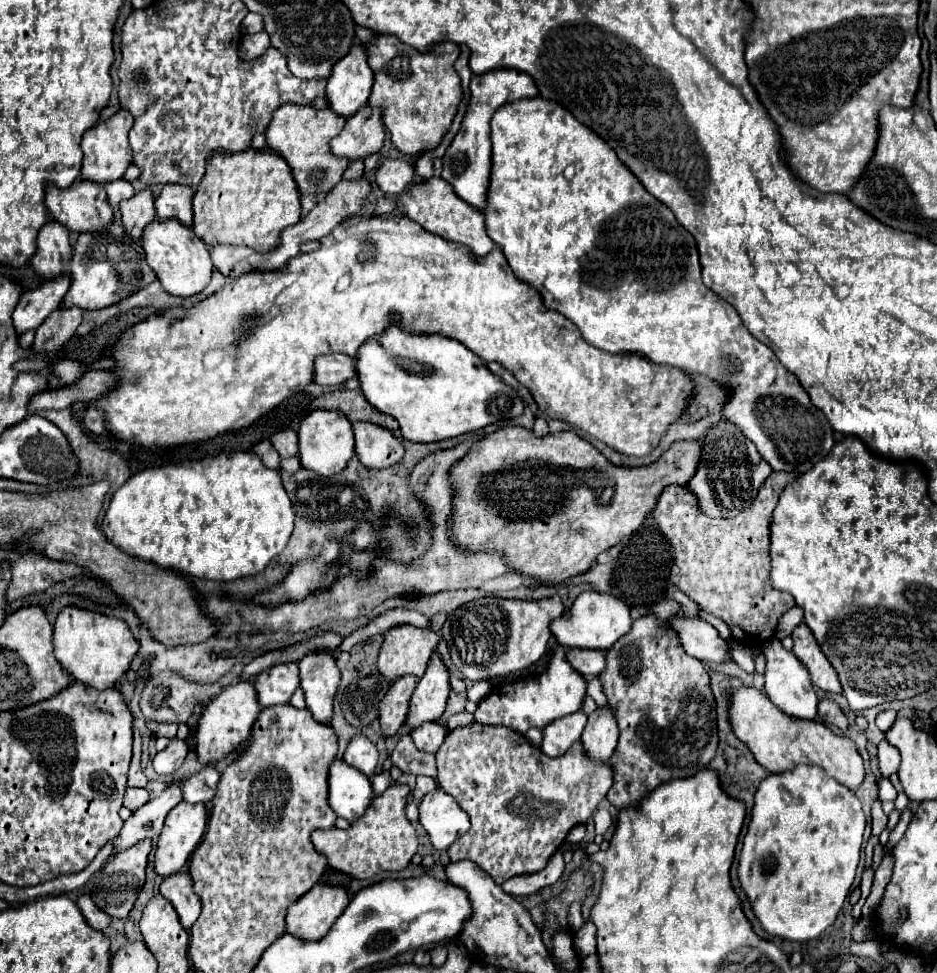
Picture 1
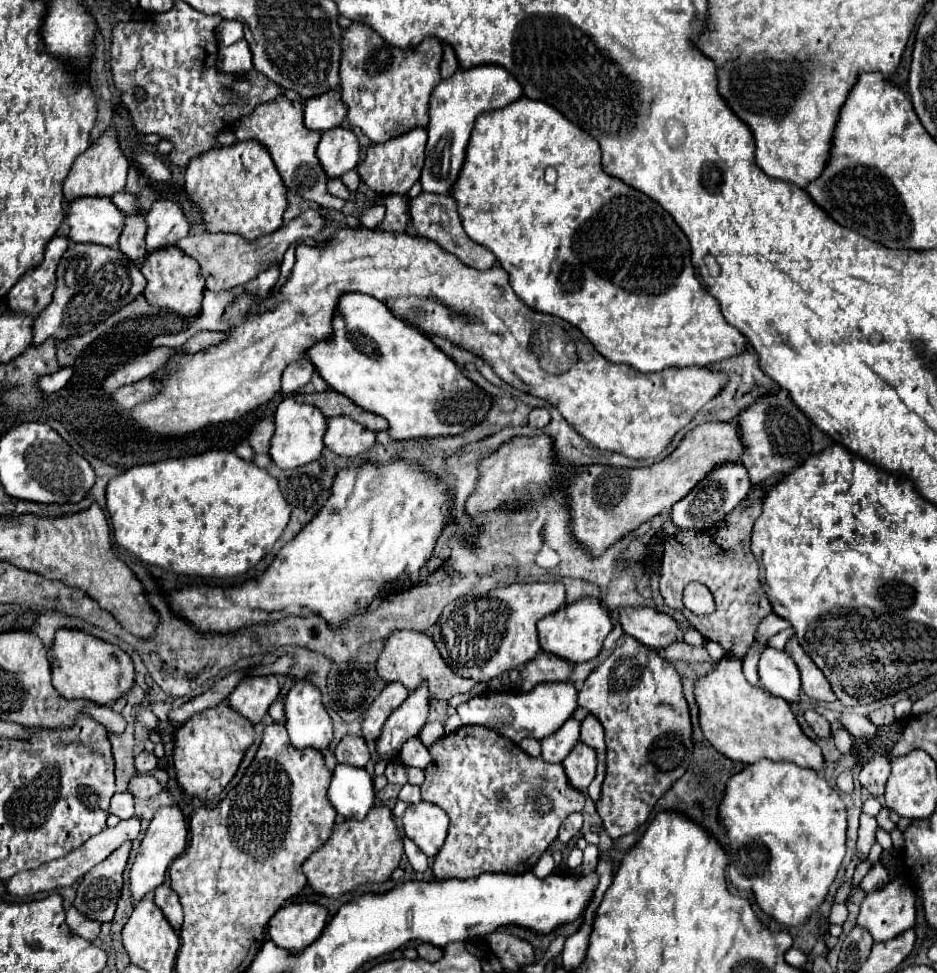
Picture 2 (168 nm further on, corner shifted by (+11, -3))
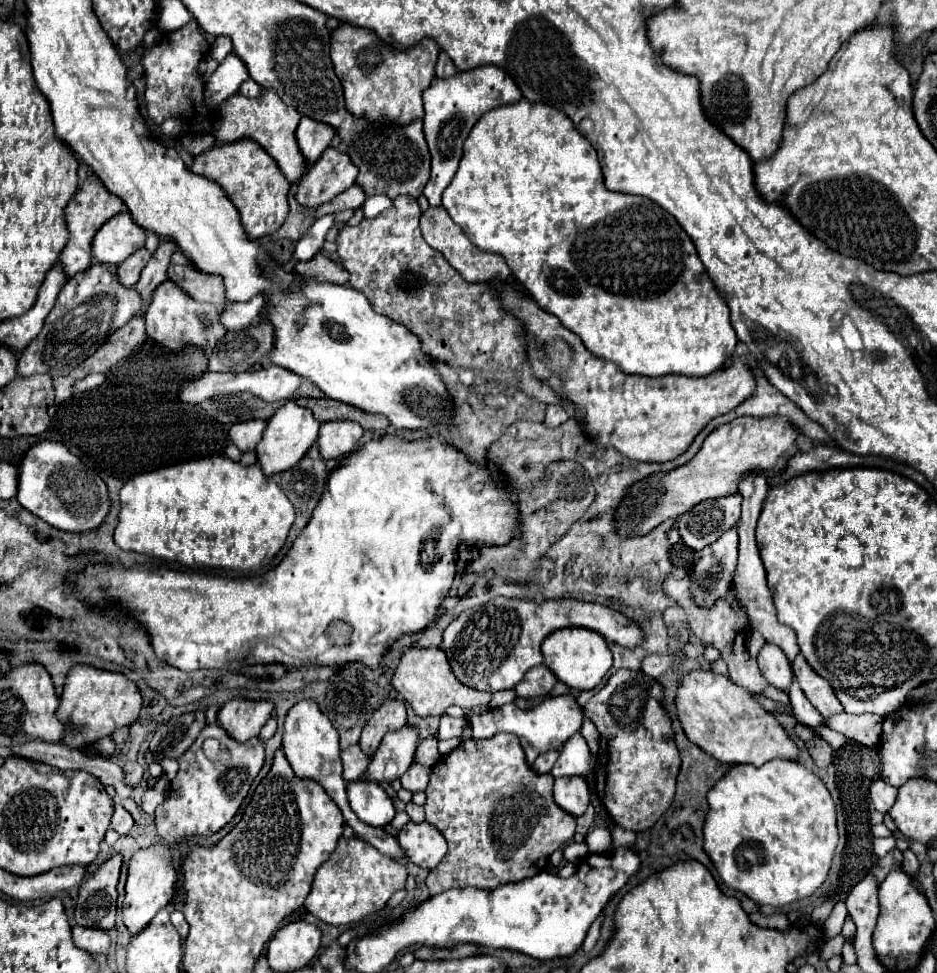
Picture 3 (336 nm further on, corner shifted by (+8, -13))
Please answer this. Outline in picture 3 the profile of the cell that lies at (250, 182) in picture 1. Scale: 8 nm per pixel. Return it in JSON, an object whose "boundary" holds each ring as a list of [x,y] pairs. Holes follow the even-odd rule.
{"boundary":[[[239,139],[235,143],[217,143],[209,151],[199,153],[191,165],[193,173],[217,181],[241,213],[241,223],[251,239],[273,235],[289,213],[287,195],[291,183],[285,179],[275,159],[253,139]]]}

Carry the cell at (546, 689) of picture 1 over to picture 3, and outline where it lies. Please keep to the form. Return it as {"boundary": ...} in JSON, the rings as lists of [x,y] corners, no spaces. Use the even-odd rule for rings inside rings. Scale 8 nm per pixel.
{"boundary":[[[573,695],[551,697],[539,703],[533,709],[519,709],[515,703],[507,703],[499,709],[489,709],[487,713],[479,713],[469,717],[469,727],[473,729],[473,739],[489,739],[497,733],[515,733],[521,739],[521,747],[525,751],[527,763],[533,765],[537,755],[553,749],[561,749],[563,743],[573,737],[583,723],[583,709],[577,705]]]}

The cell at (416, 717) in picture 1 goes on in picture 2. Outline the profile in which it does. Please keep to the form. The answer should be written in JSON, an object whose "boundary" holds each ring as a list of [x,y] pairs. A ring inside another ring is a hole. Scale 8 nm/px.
{"boundary":[[[422,681],[422,685],[410,691],[406,701],[386,721],[382,735],[376,741],[376,751],[380,753],[382,759],[392,761],[398,755],[400,747],[410,737],[420,733],[420,729],[428,721],[428,713],[430,713],[428,701],[430,701],[430,691],[426,687],[426,681]]]}

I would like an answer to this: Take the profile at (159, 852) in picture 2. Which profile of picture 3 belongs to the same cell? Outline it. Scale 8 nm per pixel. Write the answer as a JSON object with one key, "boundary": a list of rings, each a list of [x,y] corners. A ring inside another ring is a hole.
{"boundary":[[[147,847],[147,849],[133,853],[133,857],[129,861],[125,901],[123,901],[123,923],[131,935],[137,935],[141,929],[145,929],[145,925],[151,923],[155,913],[171,901],[175,879],[177,879],[177,875],[175,875],[175,869],[171,865],[169,849]]]}

